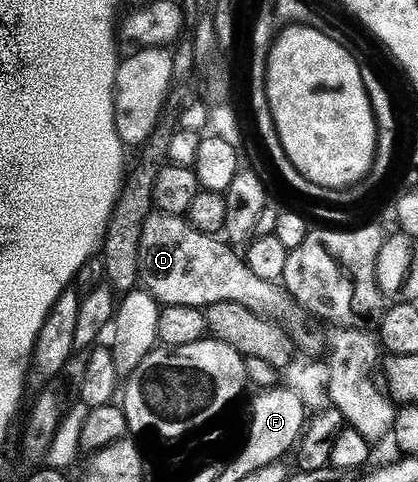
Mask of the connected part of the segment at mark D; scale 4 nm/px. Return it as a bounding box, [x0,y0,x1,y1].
[139,211,285,311]

